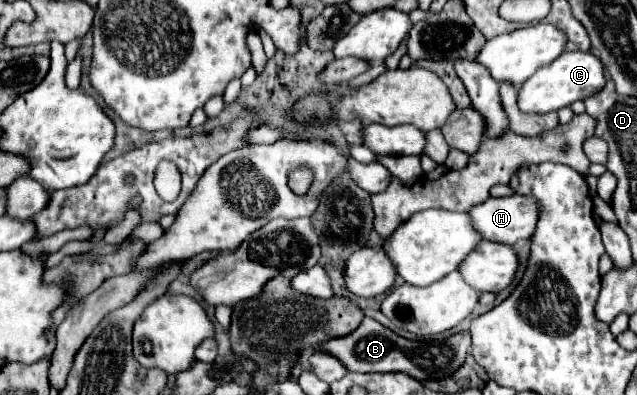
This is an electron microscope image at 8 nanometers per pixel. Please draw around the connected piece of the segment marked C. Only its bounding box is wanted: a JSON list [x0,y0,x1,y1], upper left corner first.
[518,52,606,112]

